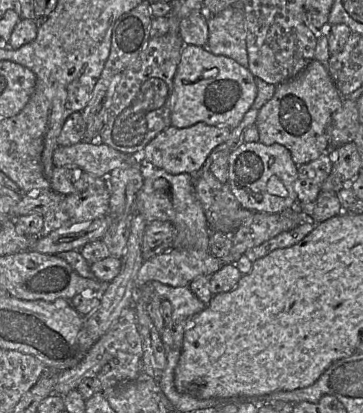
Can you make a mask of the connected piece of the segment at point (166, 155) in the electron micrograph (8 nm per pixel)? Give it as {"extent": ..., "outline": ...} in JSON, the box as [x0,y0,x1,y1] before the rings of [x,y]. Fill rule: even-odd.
{"extent":[140,123,232,175],"outline":[[[196,123],[187,128],[169,126],[155,136],[140,154],[143,165],[163,169],[176,175],[181,173],[192,174],[200,170],[211,151],[218,145],[225,143],[231,136],[232,129],[226,126]]]}

